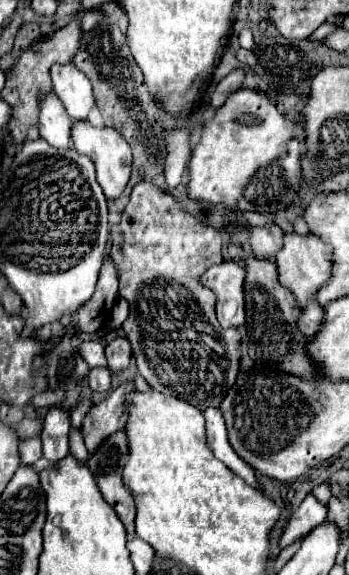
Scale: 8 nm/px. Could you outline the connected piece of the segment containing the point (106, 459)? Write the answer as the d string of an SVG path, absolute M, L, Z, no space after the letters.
M121 429L121 431L115 431L113 435L109 435L109 439L105 439L99 447L97 447L97 451L91 455L91 459L87 461L87 467L91 469L91 473L95 475L95 481L97 481L97 487L99 487L99 491L101 491L101 495L105 497L105 501L115 509L115 513L119 515L119 519L123 521L123 525L125 525L125 529L127 529L127 539L131 541L131 539L135 539L137 537L137 533L135 533L135 513L137 513L137 509L135 509L135 501L133 501L133 495L129 493L129 489L125 487L125 483L123 483L123 475L121 475L121 471L123 471L123 465L127 463L127 459L129 459L129 441L127 441L127 435L125 435L125 429Z

